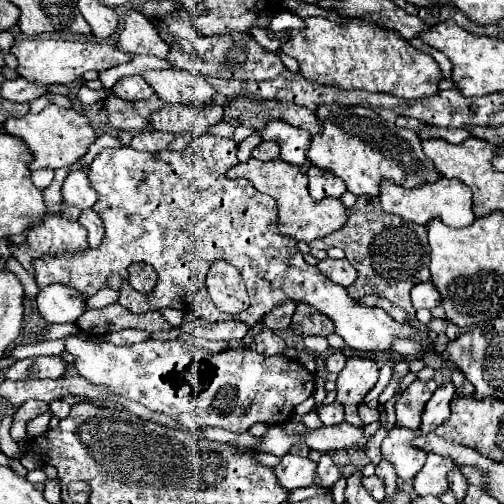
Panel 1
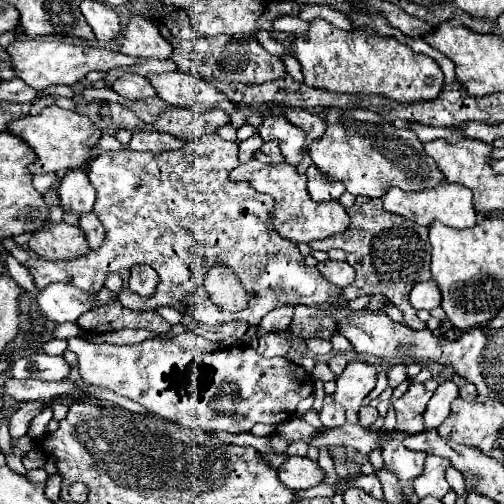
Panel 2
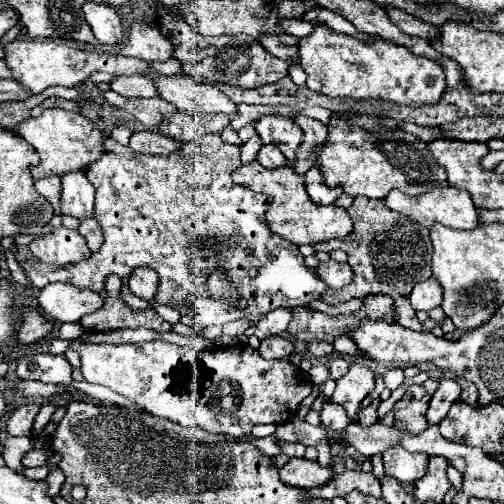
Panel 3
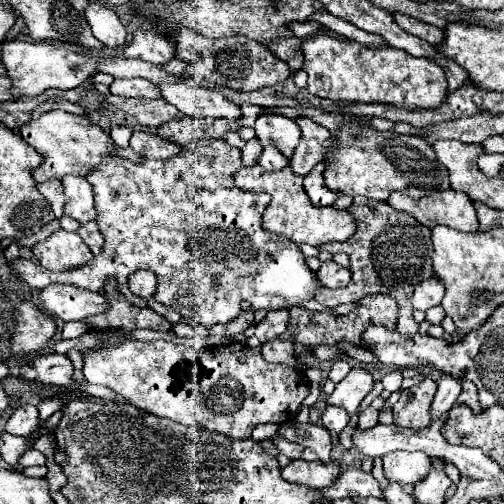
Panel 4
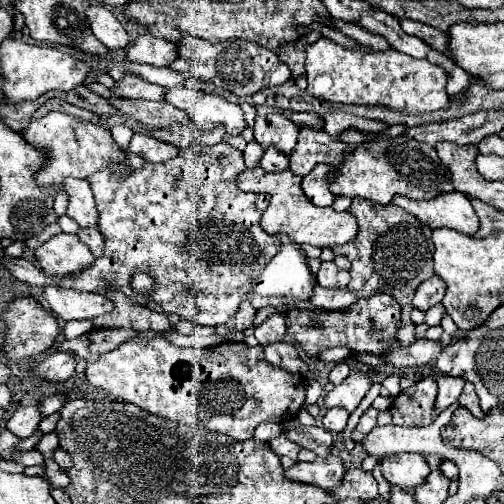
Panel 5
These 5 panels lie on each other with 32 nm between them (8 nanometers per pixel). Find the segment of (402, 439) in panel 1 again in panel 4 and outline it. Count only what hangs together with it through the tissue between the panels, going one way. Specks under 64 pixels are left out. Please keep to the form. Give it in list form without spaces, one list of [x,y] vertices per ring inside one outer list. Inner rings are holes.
[[[390,452],[384,460],[384,474],[388,480],[394,480],[402,486],[412,486],[428,474],[430,458],[422,452]]]

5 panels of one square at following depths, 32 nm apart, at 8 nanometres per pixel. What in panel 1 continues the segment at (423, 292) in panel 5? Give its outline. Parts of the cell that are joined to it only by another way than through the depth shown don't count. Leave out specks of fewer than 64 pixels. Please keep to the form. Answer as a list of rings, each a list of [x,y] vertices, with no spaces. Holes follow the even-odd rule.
[[[422,282],[412,288],[412,304],[414,308],[434,308],[442,302],[436,286],[432,282]]]

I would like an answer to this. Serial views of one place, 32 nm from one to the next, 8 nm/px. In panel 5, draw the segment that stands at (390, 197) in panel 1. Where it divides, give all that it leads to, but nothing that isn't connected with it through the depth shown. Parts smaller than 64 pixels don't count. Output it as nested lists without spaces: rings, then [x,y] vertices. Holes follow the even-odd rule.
[[[442,192],[430,200],[410,200],[396,194],[392,204],[414,214],[432,230],[440,226],[458,230],[462,234],[474,234],[478,230],[478,216],[468,196],[460,192]]]

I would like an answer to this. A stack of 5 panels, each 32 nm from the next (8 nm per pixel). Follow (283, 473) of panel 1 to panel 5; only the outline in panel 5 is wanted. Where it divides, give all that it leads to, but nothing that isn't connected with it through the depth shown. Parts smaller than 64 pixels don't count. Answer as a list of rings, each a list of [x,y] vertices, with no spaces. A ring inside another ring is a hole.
[[[328,456],[328,460],[318,458],[314,462],[296,462],[288,470],[284,470],[284,478],[312,484],[324,490],[332,488],[332,484],[340,484],[340,476],[344,476],[344,466],[336,456]]]

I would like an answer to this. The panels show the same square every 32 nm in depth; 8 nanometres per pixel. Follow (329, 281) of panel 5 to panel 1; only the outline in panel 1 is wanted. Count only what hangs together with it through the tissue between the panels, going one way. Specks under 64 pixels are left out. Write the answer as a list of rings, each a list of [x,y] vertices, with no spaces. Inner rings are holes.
[[[326,258],[326,260],[318,262],[318,270],[320,270],[328,280],[332,280],[334,284],[340,284],[340,286],[344,286],[344,288],[348,288],[350,284],[354,284],[354,280],[356,280],[356,276],[358,276],[356,268],[354,268],[346,258],[342,258],[342,260]]]

